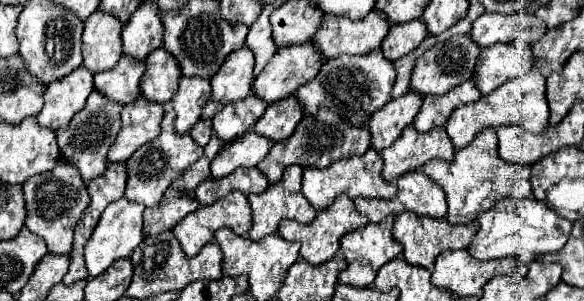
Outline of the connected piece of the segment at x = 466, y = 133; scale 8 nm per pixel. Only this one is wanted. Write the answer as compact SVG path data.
M533 68L531 72L527 72L523 76L507 80L495 92L481 96L477 102L457 108L451 114L451 118L447 120L445 130L447 130L453 146L457 150L461 150L461 148L469 146L483 128L497 128L497 126L507 126L507 124L517 124L531 134L541 134L547 128L549 106L547 106L547 98L545 98L545 78L537 72L537 68Z

